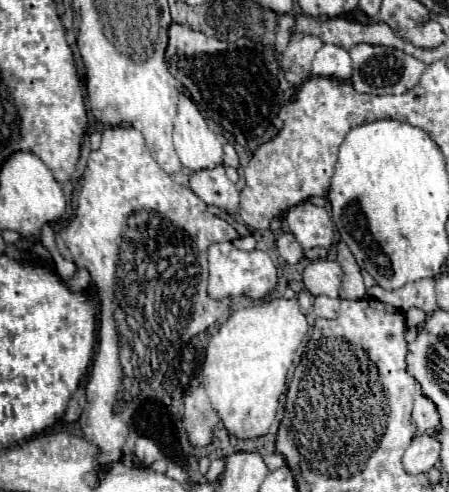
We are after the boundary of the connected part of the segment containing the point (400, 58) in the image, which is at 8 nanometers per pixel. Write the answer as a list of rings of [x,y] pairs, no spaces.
[[[355,45],[351,51],[353,61],[353,77],[351,83],[359,93],[373,93],[373,95],[401,95],[409,89],[413,89],[423,71],[425,63],[399,51],[393,47],[379,47],[379,45]]]

